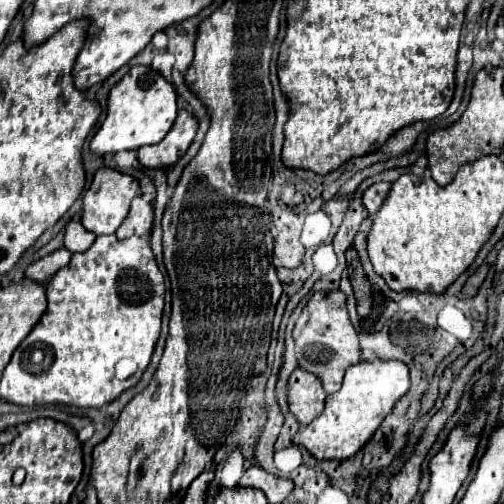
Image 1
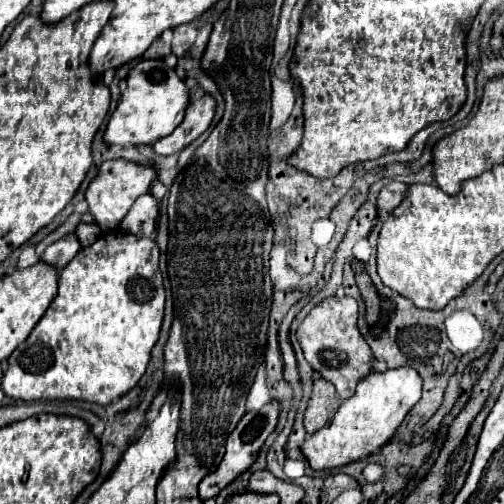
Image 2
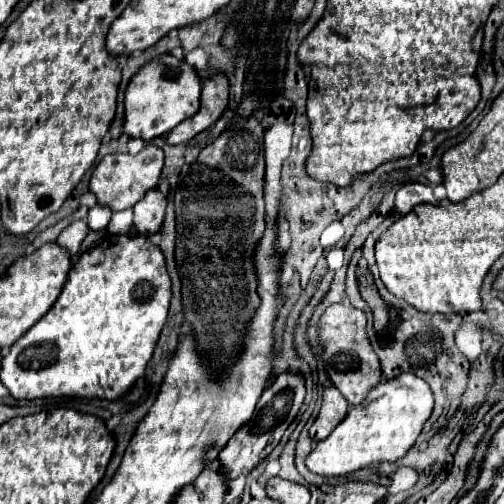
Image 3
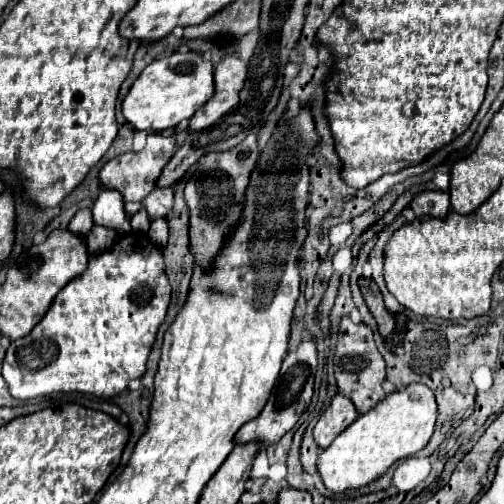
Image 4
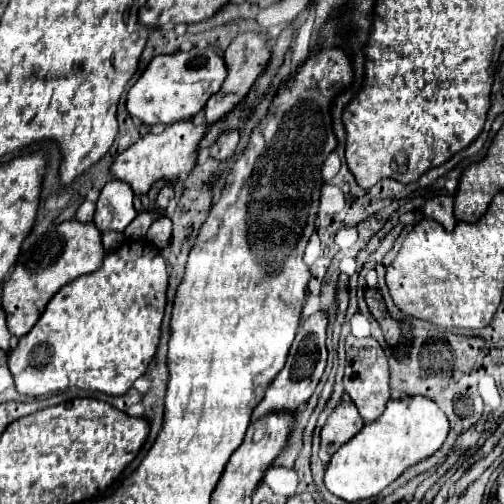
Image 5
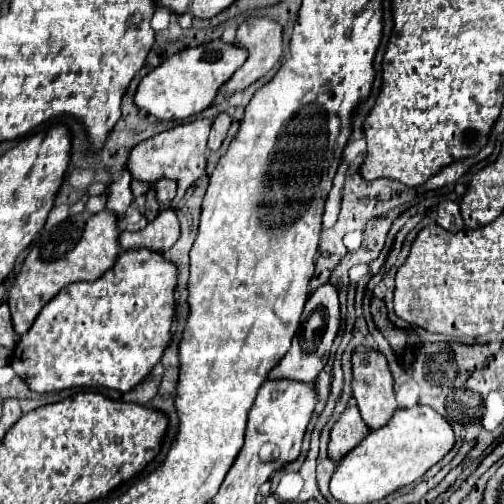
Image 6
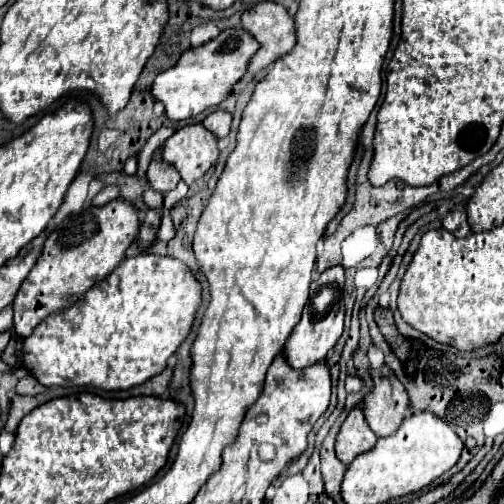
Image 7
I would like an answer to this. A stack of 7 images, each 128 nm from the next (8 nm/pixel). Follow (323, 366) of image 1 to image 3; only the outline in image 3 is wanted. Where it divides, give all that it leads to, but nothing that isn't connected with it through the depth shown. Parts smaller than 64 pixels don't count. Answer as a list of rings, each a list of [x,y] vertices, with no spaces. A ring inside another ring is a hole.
[[[332,304],[320,320],[320,342],[324,348],[326,372],[334,386],[344,394],[344,398],[352,406],[364,402],[364,396],[368,396],[368,392],[382,378],[380,360],[374,354],[366,334],[366,314],[346,304]]]

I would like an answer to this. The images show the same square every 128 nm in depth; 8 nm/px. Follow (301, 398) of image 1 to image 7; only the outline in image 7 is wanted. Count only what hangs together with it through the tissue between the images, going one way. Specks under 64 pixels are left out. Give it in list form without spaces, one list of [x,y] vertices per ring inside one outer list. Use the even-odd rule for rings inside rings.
[[[354,408],[342,428],[340,434],[336,438],[336,456],[340,462],[350,464],[360,452],[366,452],[368,448],[372,448],[372,444],[376,444],[378,436],[370,430],[370,426],[364,420],[364,414],[360,408]]]

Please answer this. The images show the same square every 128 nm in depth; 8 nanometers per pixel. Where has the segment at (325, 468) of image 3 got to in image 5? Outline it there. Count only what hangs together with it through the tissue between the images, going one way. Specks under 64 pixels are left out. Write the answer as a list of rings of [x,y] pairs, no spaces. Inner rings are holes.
[[[412,396],[408,400],[390,400],[384,414],[374,420],[372,424],[366,424],[362,428],[362,432],[358,432],[350,442],[346,442],[330,460],[328,464],[328,470],[324,474],[324,482],[326,482],[326,488],[346,500],[346,502],[358,502],[358,500],[364,500],[364,498],[372,498],[376,494],[380,494],[388,484],[392,484],[398,476],[402,476],[410,466],[430,458],[436,450],[440,450],[440,446],[444,444],[446,436],[448,436],[448,418],[446,414],[428,398],[424,396]]]

